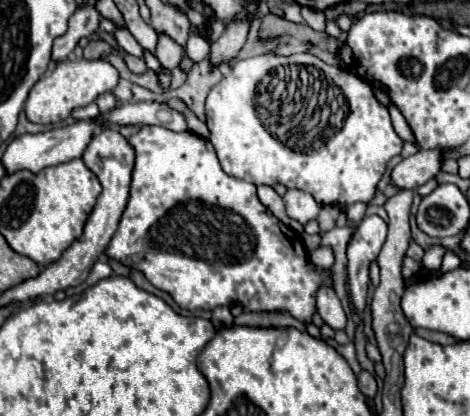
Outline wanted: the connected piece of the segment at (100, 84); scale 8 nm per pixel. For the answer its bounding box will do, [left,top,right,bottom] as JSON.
[26,59,120,125]

